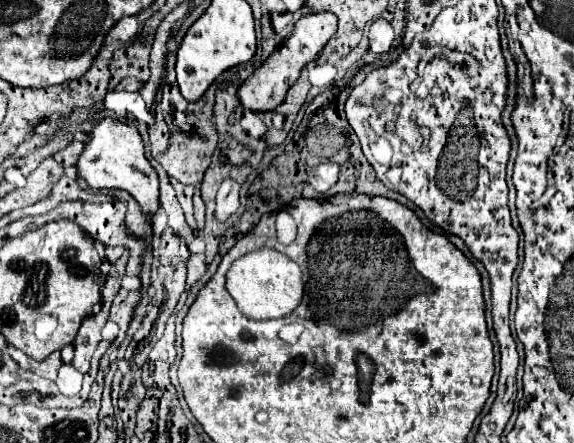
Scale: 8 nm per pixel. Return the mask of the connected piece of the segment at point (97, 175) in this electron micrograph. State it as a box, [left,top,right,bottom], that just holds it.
[77,118,159,218]

